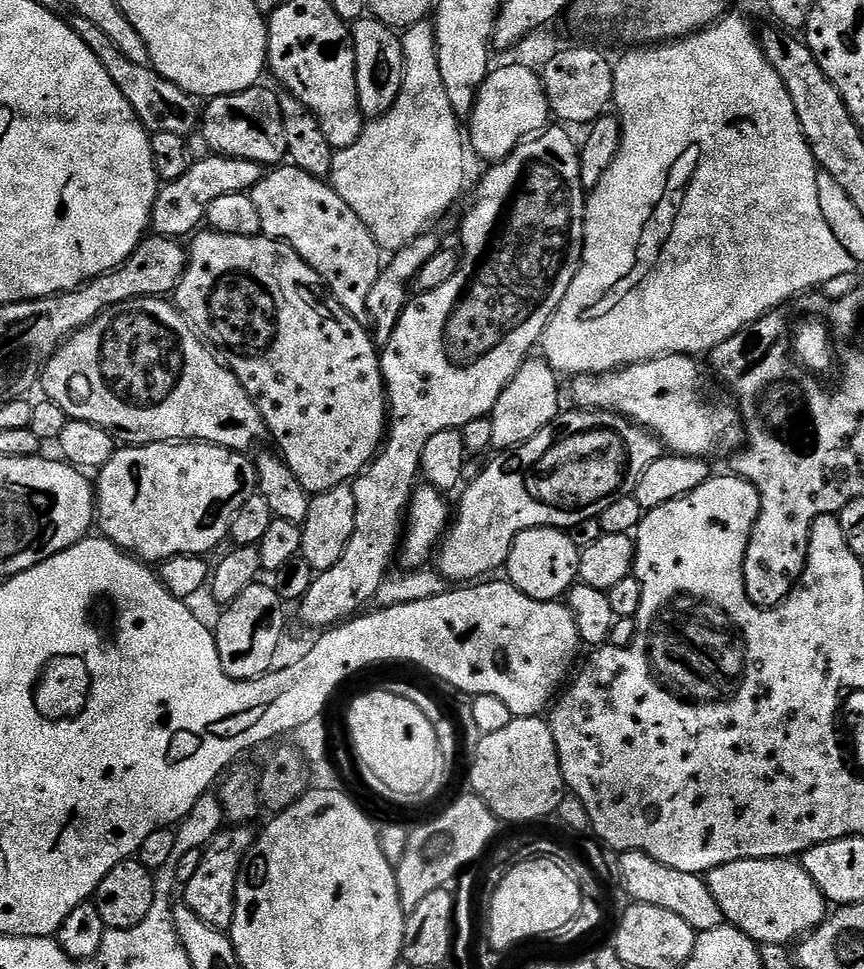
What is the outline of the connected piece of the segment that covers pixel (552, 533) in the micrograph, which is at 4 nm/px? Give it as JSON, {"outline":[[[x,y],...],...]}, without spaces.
{"outline":[[[531,528],[514,538],[506,565],[507,579],[530,598],[559,601],[577,583],[580,553],[581,549],[574,546],[567,531],[559,528]]]}

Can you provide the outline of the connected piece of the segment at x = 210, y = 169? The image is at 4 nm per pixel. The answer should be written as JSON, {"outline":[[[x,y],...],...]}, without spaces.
{"outline":[[[204,154],[201,160],[199,157],[192,163],[182,178],[167,181],[161,187],[152,207],[151,231],[157,236],[191,237],[205,223],[208,207],[214,198],[222,198],[222,194],[251,193],[252,188],[262,182],[265,174],[265,165],[250,162],[246,158]]]}

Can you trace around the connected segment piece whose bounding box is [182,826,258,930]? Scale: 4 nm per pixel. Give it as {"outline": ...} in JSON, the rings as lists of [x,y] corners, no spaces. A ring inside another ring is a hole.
{"outline":[[[228,826],[217,833],[216,836],[211,837],[207,847],[204,848],[202,866],[198,866],[198,874],[194,874],[194,878],[190,878],[190,882],[183,885],[183,903],[188,904],[190,910],[194,910],[194,914],[198,914],[198,918],[202,918],[202,922],[206,922],[211,928],[228,930],[231,929],[232,923],[234,922],[236,887],[240,881],[240,869],[244,867],[244,861],[248,858],[248,851],[252,849],[253,844],[258,839],[257,833],[255,831],[252,833],[252,830],[248,826]]]}

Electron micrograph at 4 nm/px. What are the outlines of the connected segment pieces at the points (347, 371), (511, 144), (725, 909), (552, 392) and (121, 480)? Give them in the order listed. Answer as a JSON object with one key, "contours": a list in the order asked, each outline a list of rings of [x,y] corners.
{"contours":[[[[204,230],[193,235],[190,243],[192,243],[192,248],[190,244],[188,268],[174,293],[174,303],[180,309],[180,313],[188,319],[189,324],[209,345],[215,346],[217,349],[240,348],[240,368],[238,367],[240,384],[256,403],[257,410],[264,417],[265,429],[270,433],[270,436],[276,439],[277,446],[275,445],[275,447],[284,463],[288,465],[288,469],[295,474],[297,482],[303,486],[305,492],[315,494],[355,481],[356,477],[376,459],[386,436],[386,425],[390,420],[390,405],[386,399],[384,375],[380,369],[380,352],[369,329],[367,327],[364,329],[352,317],[355,315],[332,297],[323,278],[289,244],[285,244],[282,240],[272,240],[263,234],[259,236],[231,236],[230,234]]],[[[524,64],[493,67],[480,88],[470,123],[472,125],[469,128],[467,125],[466,132],[470,137],[471,151],[473,148],[487,162],[504,160],[521,142],[549,127],[550,109],[543,79],[537,73],[535,76]]],[[[792,858],[726,862],[707,872],[706,879],[710,894],[714,894],[714,902],[718,902],[725,921],[732,927],[742,930],[760,946],[766,944],[791,945],[791,940],[799,941],[809,932],[814,931],[830,912],[829,901],[825,900],[822,890],[818,890],[814,878],[810,878],[803,863]]],[[[529,358],[524,365],[510,378],[506,390],[498,394],[498,402],[494,402],[490,413],[490,431],[492,448],[507,450],[517,448],[520,444],[530,442],[538,430],[542,430],[550,422],[554,422],[562,411],[560,405],[561,377],[543,358]]],[[[169,442],[167,444],[142,444],[139,446],[124,446],[119,450],[113,452],[112,457],[109,458],[107,462],[105,462],[104,467],[99,469],[98,476],[100,476],[100,484],[98,480],[98,524],[104,527],[103,535],[107,537],[107,539],[111,540],[113,544],[116,545],[117,548],[124,549],[125,552],[129,554],[135,554],[141,561],[144,562],[153,562],[152,560],[156,560],[155,562],[163,562],[165,560],[169,560],[171,556],[198,556],[203,557],[204,552],[212,552],[216,547],[219,546],[223,540],[227,541],[229,539],[230,533],[232,531],[232,523],[234,522],[234,518],[238,514],[238,510],[242,510],[242,506],[246,506],[246,502],[254,493],[257,491],[258,485],[256,483],[256,465],[253,463],[251,459],[247,460],[249,457],[242,452],[233,452],[231,448],[221,448],[219,444],[205,444],[203,442]]]]}

